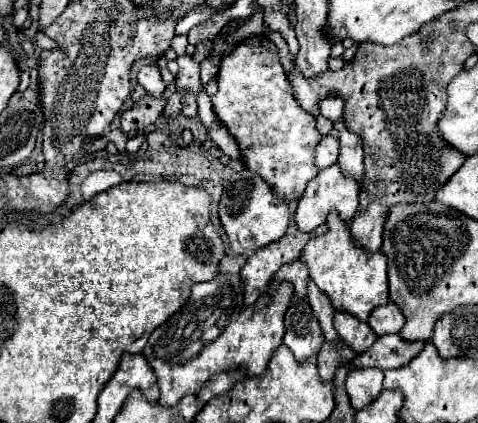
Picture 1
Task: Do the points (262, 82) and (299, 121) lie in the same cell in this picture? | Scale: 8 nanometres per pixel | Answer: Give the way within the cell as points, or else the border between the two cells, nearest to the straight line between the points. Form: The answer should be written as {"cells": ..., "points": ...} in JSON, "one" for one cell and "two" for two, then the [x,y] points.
{"cells":"one","points":[[285,99]]}

